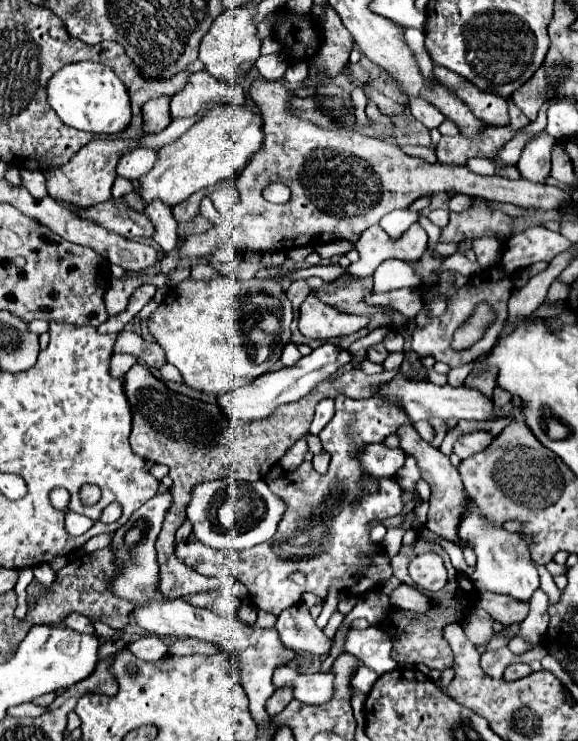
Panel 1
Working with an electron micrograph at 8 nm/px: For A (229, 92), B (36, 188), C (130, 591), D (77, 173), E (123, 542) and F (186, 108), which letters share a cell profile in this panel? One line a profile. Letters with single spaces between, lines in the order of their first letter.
A F
B
C E
D

